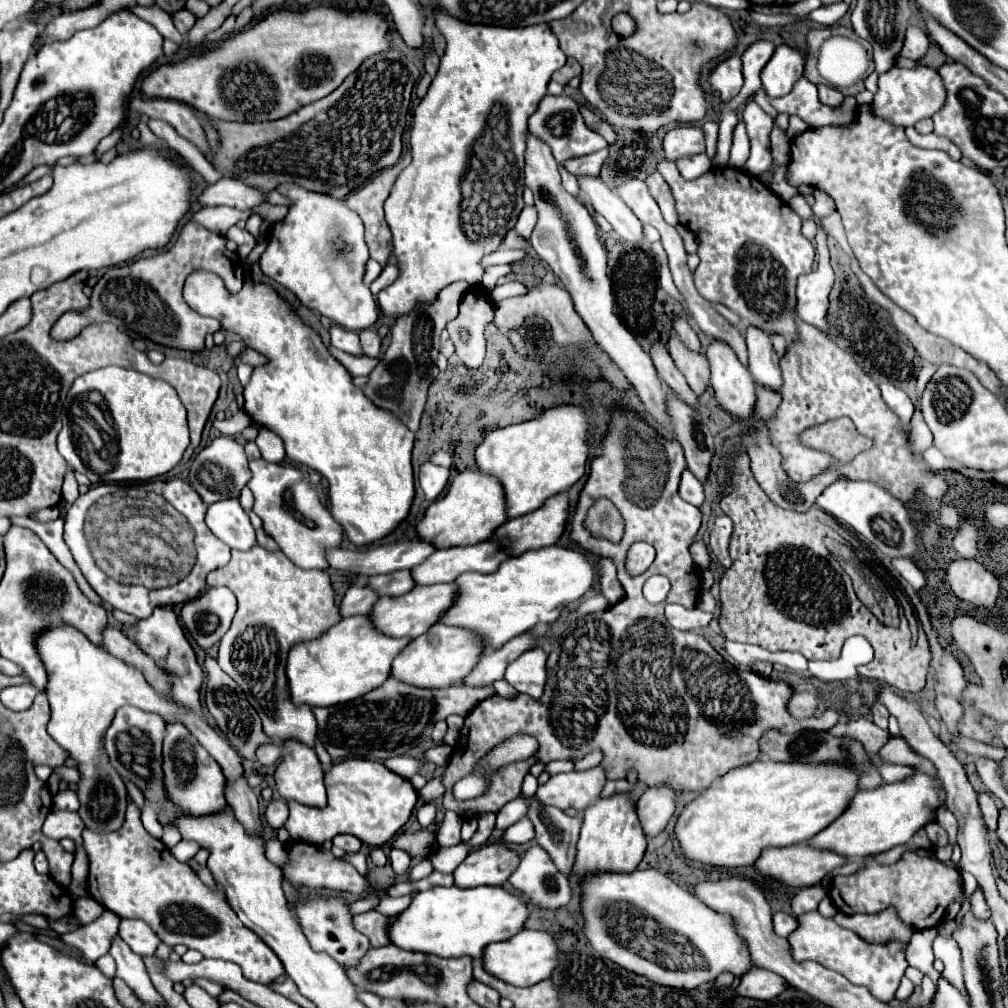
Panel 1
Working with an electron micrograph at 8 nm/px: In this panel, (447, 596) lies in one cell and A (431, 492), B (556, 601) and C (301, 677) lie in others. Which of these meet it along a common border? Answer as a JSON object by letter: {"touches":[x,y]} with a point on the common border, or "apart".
{"A":"apart","B":{"touches":[454,600]},"C":{"touches":[386,633]}}

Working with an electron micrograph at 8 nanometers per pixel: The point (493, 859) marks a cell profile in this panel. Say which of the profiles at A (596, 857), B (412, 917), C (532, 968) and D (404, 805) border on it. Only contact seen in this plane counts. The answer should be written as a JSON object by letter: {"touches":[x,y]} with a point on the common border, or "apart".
{"A":"apart","B":{"touches":[477,886]},"C":"apart","D":"apart"}

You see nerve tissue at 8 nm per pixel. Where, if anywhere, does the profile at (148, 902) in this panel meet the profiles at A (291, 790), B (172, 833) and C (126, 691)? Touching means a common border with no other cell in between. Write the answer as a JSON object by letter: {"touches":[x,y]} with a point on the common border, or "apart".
{"A":"apart","B":{"touches":[164,844]},"C":{"touches":[112,830]}}

